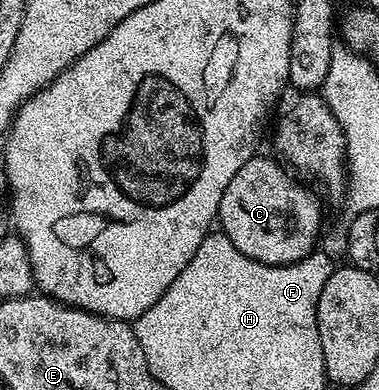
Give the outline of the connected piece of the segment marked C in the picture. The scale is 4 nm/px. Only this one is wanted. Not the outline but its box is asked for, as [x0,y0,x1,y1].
[216,158,322,266]

